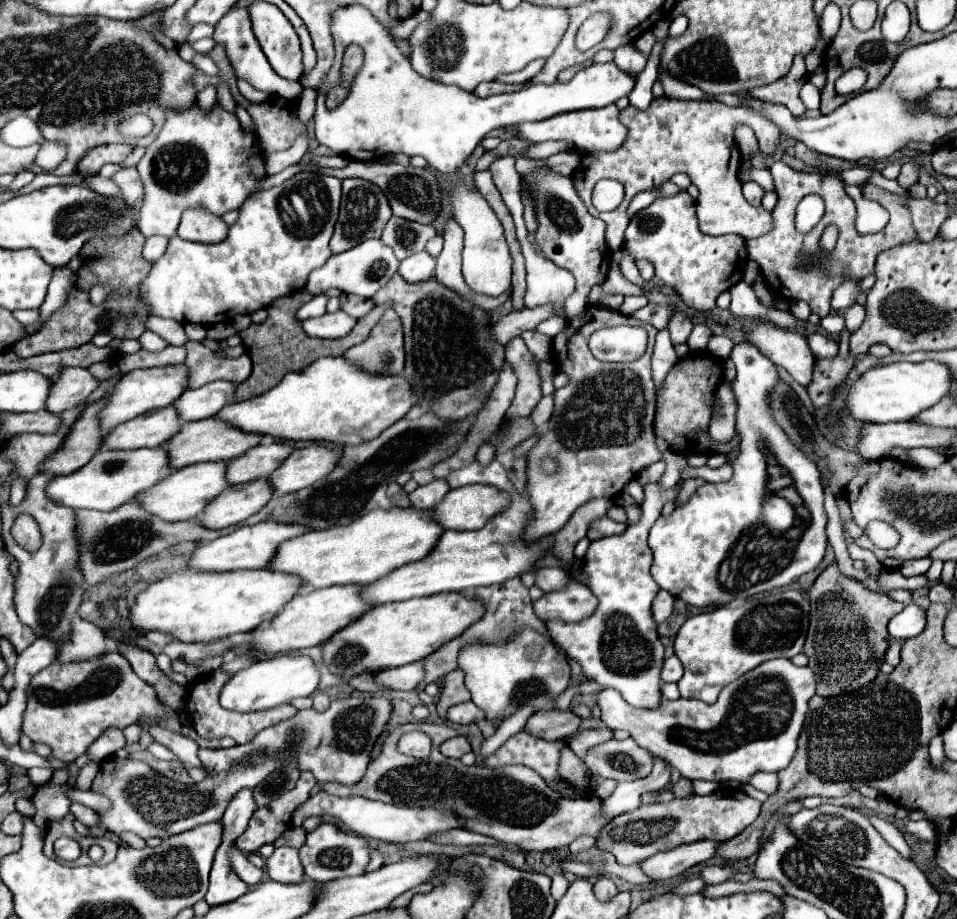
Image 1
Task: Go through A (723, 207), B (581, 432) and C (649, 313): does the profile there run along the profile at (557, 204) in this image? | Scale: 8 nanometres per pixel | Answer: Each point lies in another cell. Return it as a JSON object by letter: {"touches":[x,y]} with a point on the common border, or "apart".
{"A":{"touches":[591,214]},"B":{"touches":[578,314]},"C":"apart"}

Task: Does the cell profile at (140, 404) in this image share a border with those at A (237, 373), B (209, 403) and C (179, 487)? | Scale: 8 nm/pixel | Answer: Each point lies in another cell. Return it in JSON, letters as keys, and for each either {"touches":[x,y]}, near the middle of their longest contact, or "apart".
{"A":{"touches":[188,373]},"B":{"touches":[180,396]},"C":"apart"}

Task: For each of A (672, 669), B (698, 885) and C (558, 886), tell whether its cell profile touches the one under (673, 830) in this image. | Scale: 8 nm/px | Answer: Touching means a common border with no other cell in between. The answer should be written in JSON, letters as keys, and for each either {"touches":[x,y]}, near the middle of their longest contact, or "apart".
{"A":"apart","B":"apart","C":"apart"}

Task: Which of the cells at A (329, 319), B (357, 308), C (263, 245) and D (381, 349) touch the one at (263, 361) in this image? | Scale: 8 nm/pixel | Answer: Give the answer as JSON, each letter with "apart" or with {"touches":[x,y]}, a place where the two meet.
{"A":{"touches":[326,338]},"B":{"touches":[366,313]},"C":{"touches":[278,298]},"D":{"touches":[370,332]}}

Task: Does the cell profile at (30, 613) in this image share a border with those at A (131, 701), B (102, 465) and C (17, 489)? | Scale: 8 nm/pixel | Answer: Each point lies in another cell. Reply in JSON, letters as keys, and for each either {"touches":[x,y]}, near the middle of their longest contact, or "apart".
{"A":{"touches":[82,659]},"B":{"touches":[53,500]},"C":{"touches":[23,498]}}

